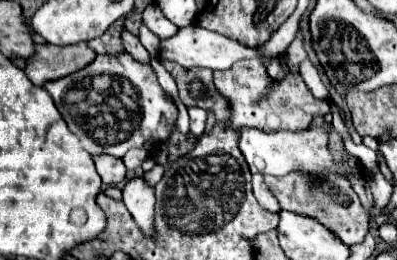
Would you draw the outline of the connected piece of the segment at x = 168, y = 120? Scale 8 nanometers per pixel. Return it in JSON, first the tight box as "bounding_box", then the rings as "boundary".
{"bounding_box":[44,51,178,157],"boundary":[[[126,51],[118,55],[98,55],[94,63],[82,71],[44,83],[44,89],[52,95],[68,129],[78,135],[90,155],[108,153],[124,157],[128,149],[144,147],[146,141],[168,141],[178,119],[178,107],[160,87],[152,65],[138,63]]]}

